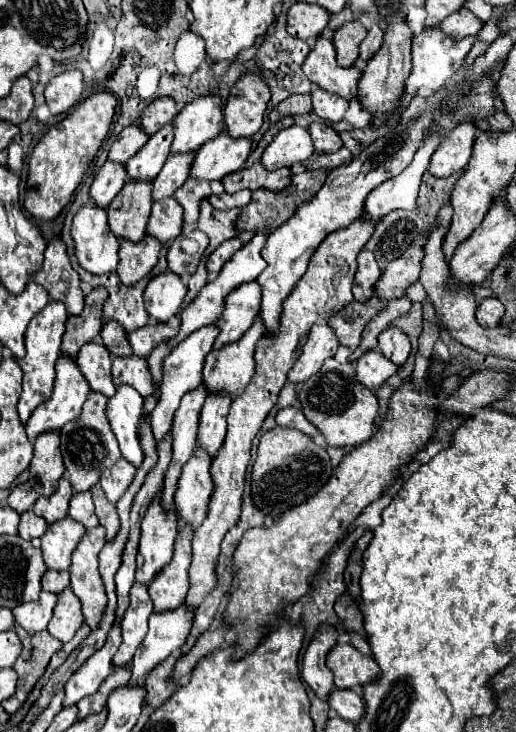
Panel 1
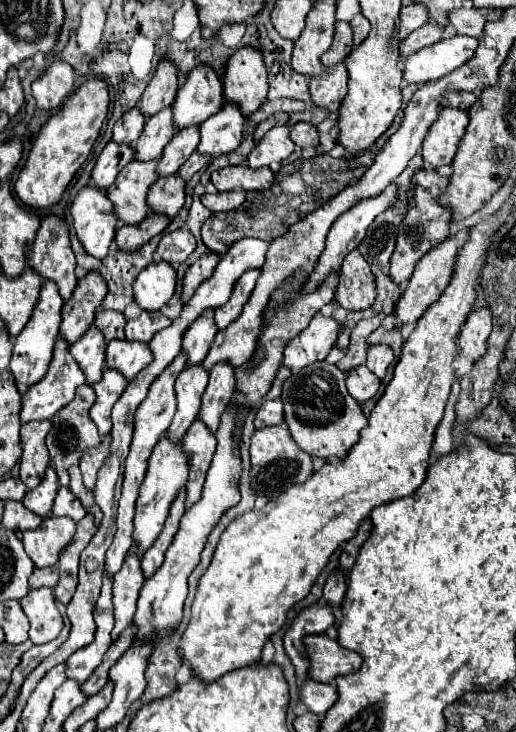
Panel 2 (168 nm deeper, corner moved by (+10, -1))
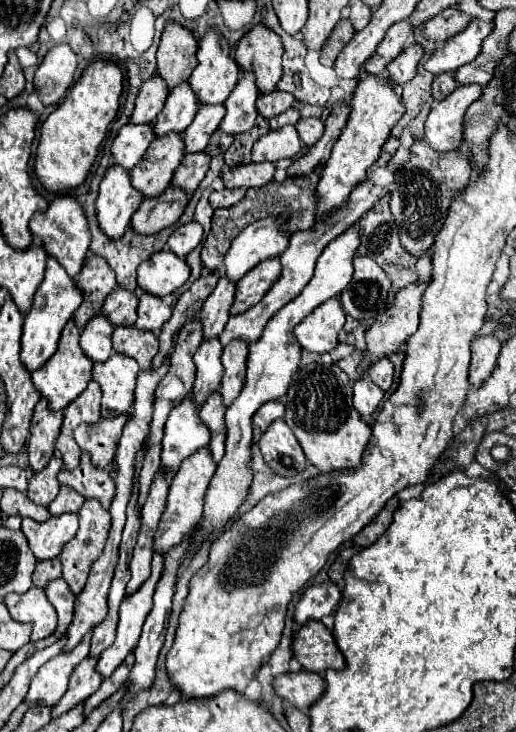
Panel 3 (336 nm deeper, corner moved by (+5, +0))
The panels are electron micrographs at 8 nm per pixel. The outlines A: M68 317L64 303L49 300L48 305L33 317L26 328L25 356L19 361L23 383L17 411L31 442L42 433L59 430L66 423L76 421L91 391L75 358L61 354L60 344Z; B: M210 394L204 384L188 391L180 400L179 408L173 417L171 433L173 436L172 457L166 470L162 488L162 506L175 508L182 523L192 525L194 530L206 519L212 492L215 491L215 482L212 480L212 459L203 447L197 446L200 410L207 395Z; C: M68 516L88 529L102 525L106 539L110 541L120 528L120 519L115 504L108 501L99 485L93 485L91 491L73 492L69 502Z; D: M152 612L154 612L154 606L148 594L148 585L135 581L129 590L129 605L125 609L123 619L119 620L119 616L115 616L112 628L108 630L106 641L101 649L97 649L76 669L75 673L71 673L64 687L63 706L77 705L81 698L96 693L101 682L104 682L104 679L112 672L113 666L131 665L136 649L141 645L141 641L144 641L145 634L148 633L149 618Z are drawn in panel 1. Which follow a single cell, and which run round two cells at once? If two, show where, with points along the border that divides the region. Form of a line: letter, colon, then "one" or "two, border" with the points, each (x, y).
A: two, border (60, 353), (54, 363), (54, 380), (50, 395), (30, 414), (26, 423)
B: two, border (196, 445), (180, 469), (173, 495), (174, 506)
C: two, border (91, 491), (92, 503), (99, 523)
D: two, border (121, 620), (120, 644), (111, 658), (113, 665)

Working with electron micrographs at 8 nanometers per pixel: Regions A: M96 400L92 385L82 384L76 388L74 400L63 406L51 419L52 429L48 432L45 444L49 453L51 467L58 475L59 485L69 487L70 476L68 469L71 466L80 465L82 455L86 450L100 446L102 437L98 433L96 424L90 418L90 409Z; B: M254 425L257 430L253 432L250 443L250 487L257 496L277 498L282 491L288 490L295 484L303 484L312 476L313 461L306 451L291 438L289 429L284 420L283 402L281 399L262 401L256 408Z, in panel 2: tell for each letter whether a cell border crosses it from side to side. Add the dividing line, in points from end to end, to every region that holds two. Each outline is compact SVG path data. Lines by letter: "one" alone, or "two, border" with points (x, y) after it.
A: one
B: two, border (284, 423), (267, 425), (257, 429)

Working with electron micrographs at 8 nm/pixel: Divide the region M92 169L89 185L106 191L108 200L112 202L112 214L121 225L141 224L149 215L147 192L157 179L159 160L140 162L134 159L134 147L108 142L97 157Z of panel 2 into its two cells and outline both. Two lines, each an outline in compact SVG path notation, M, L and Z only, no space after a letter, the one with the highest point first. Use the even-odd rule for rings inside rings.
M110 141L97 158L89 185L106 190L114 184L119 172L134 159L134 147Z
M133 159L119 172L114 184L105 190L112 202L112 214L121 225L141 224L148 217L147 192L156 182L158 161Z

